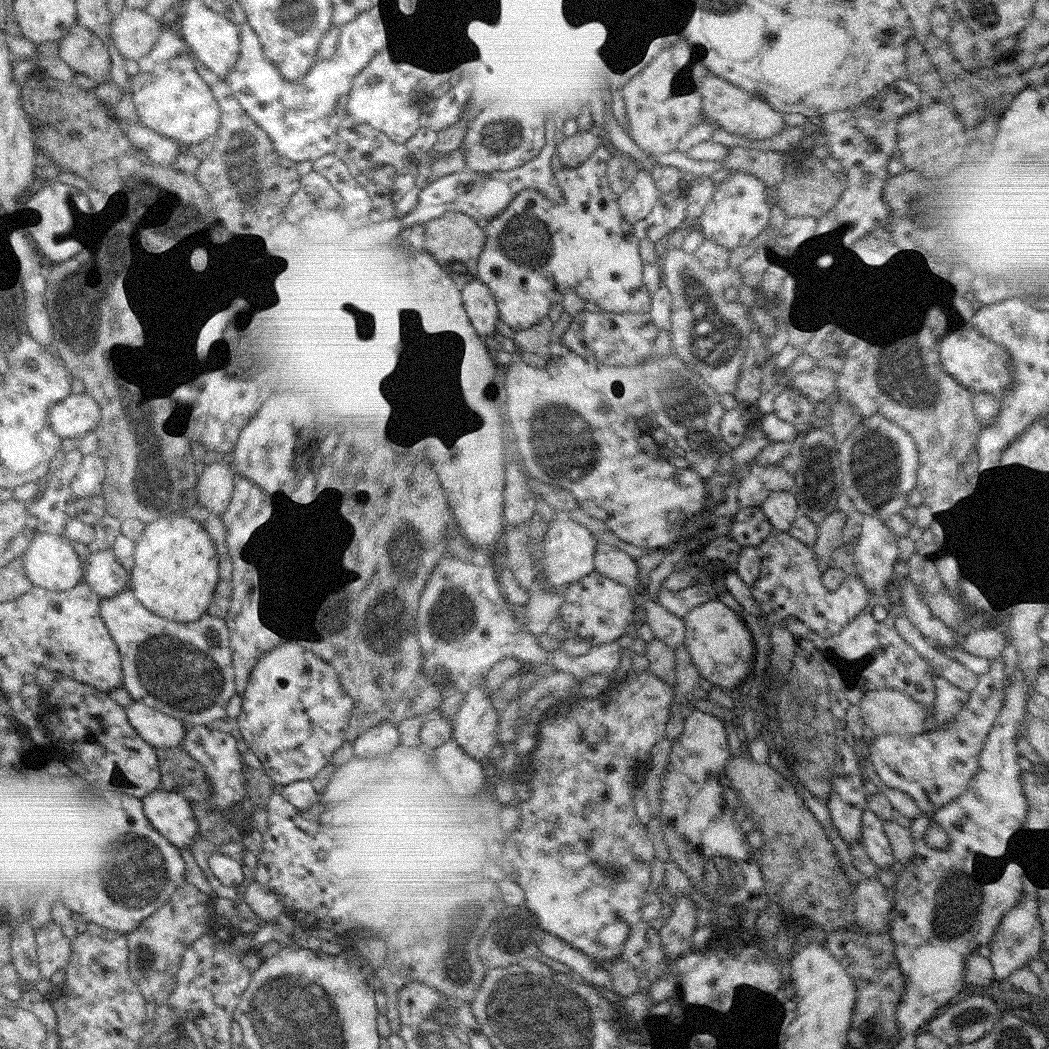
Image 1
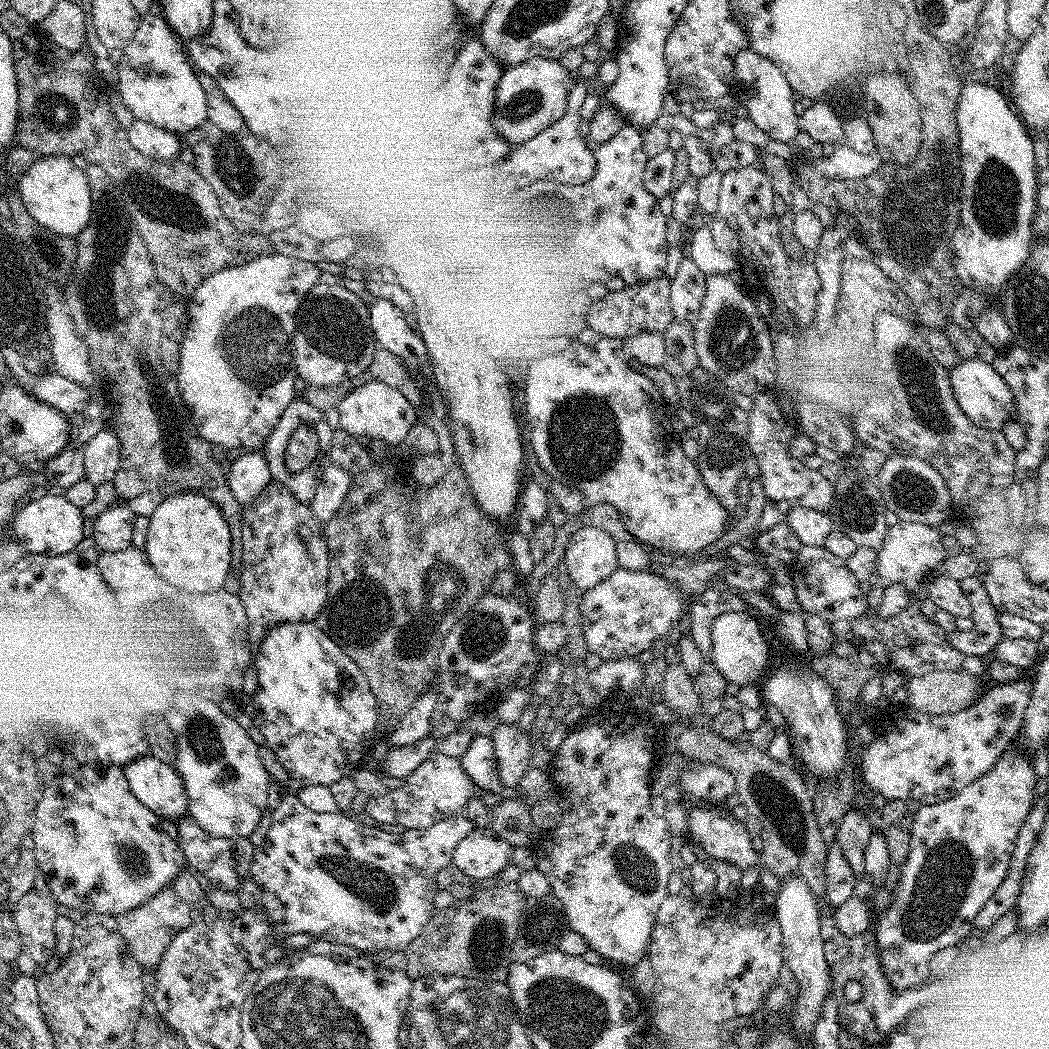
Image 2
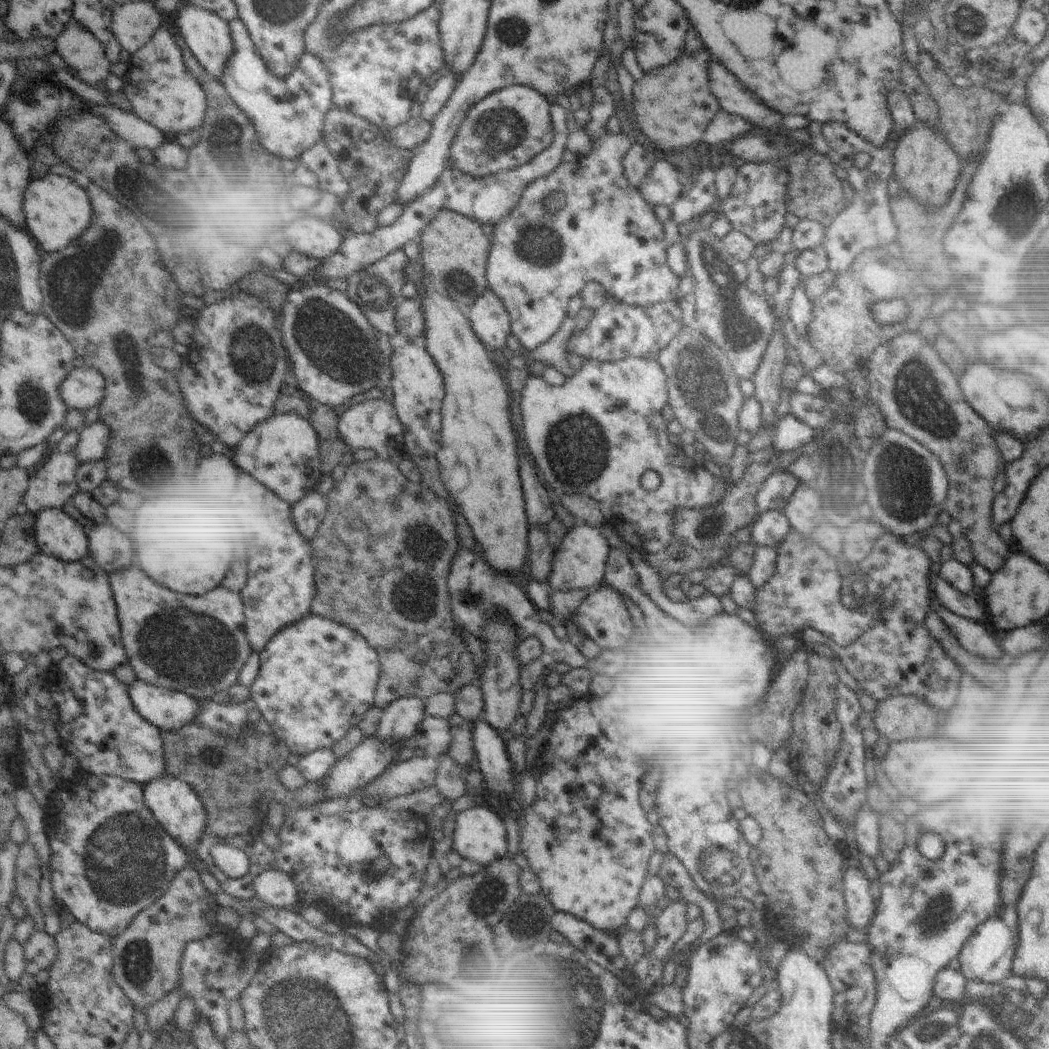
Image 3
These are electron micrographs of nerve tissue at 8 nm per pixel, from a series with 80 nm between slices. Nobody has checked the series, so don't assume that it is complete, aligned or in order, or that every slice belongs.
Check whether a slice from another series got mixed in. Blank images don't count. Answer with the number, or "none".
none

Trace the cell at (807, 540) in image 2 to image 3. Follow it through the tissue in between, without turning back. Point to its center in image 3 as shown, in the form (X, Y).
(804, 513)

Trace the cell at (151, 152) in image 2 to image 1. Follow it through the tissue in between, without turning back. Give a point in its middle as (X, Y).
(162, 151)

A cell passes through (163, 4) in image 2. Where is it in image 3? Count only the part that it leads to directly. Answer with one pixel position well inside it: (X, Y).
(209, 38)

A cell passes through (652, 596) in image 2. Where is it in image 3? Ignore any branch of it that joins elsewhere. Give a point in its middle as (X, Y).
(604, 617)

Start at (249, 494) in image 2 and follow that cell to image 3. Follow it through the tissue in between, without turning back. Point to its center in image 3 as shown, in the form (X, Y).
(217, 476)

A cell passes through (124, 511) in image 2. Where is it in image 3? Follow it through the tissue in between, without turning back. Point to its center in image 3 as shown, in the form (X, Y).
(113, 550)

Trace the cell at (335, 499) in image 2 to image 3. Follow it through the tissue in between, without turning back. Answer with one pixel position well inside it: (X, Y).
(310, 512)

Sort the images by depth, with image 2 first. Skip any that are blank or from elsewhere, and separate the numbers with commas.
2, 1, 3

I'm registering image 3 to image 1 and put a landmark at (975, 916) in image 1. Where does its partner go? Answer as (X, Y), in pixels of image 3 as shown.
(953, 928)

